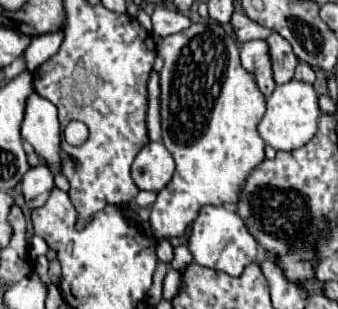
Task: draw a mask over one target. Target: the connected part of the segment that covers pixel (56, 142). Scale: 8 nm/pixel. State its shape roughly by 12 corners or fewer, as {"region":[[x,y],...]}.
{"region":[[28,97],[22,139],[40,161],[62,167],[62,129],[56,107]]}

